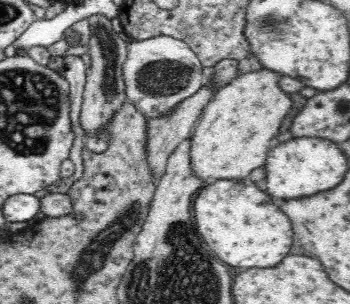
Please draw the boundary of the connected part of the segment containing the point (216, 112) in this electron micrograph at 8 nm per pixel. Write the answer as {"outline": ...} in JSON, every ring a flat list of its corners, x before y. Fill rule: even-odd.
{"outline":[[266,68,239,74,230,83,214,91,211,101,190,137,192,171,201,179,242,180,252,171,266,166,268,150,279,135,282,121,292,109,290,93,280,88,280,73]]}

